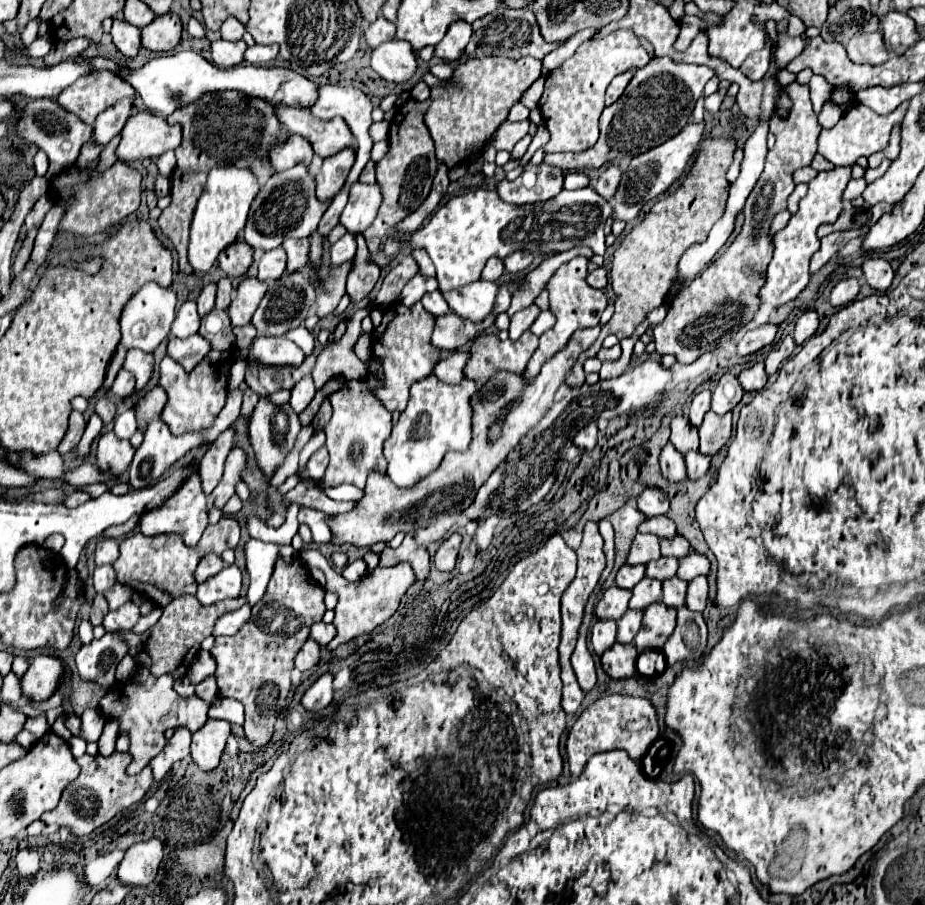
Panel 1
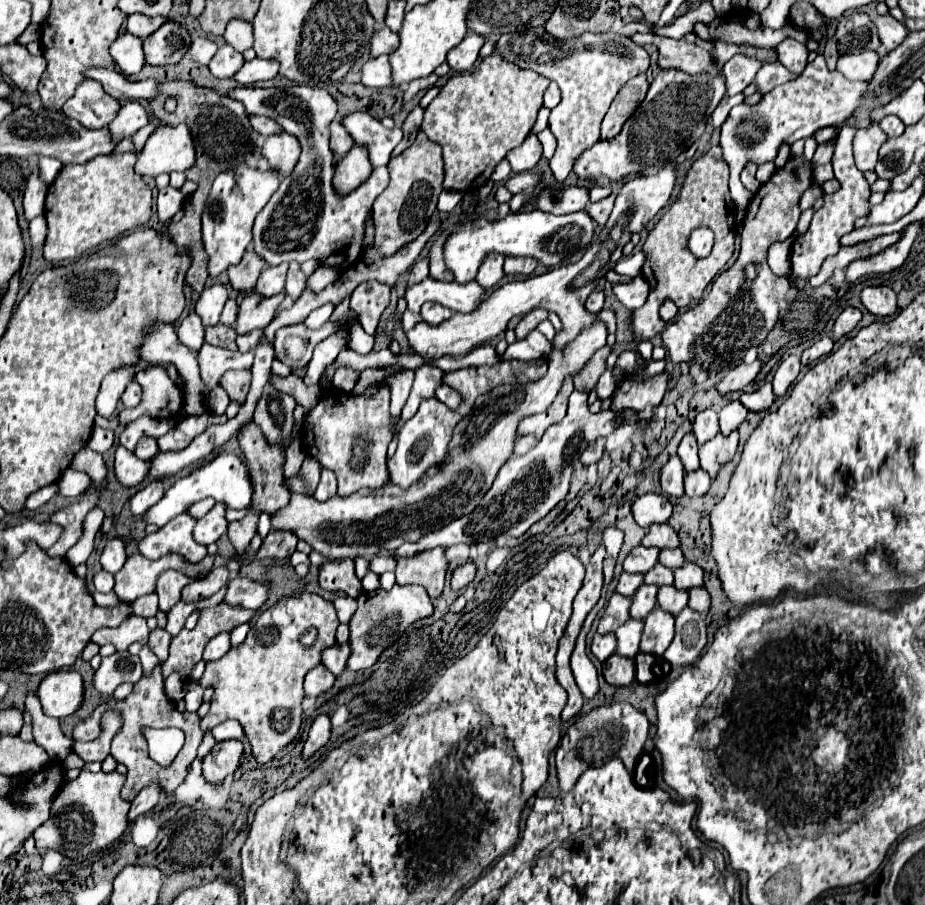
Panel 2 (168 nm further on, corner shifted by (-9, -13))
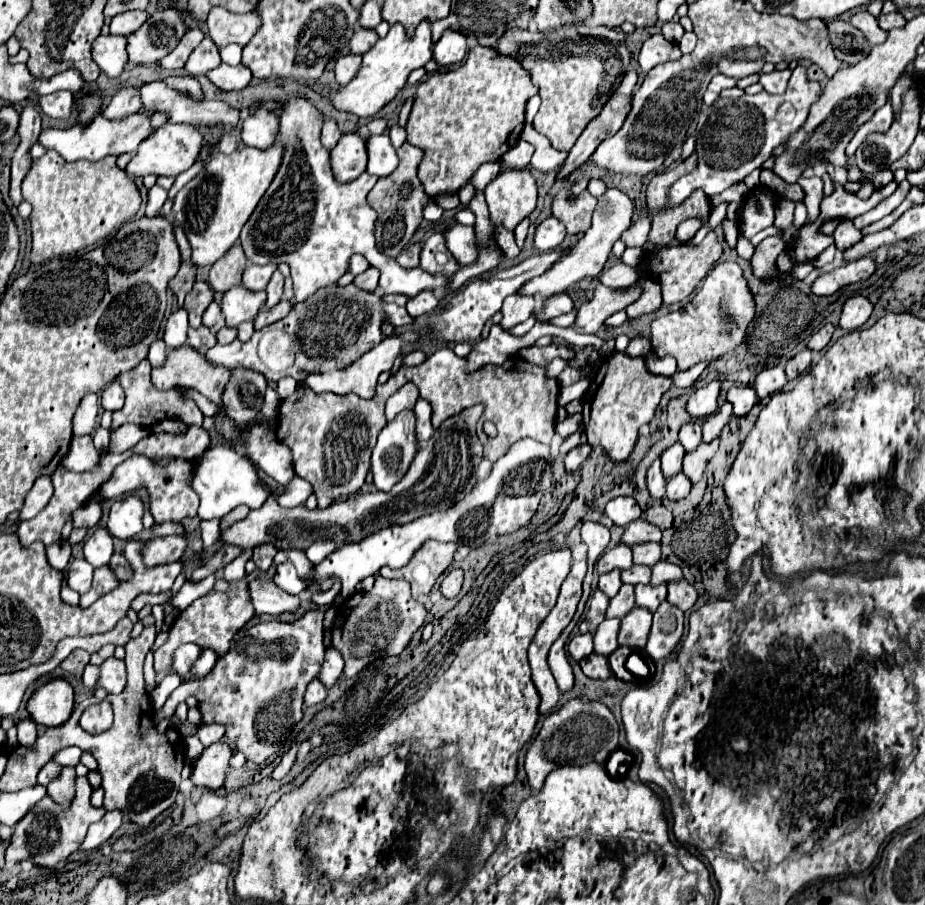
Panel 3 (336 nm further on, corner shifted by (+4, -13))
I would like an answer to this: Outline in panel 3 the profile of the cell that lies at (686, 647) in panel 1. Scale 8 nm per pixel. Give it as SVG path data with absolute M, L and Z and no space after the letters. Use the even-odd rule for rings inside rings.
M663 602L653 614L653 628L645 646L653 660L669 658L683 636L683 612L669 602Z

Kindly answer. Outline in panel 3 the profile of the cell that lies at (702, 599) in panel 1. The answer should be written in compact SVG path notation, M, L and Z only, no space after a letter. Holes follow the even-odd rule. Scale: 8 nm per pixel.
M677 580L667 584L667 600L681 608L683 612L691 610L697 600L697 590L687 580Z

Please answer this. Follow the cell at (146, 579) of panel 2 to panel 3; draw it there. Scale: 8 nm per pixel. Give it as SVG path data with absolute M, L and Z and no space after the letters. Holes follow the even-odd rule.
M103 566L103 568L97 568L95 570L95 576L93 576L93 588L89 590L89 594L83 594L81 596L81 608L87 608L91 606L95 600L99 600L103 594L111 592L113 588L117 588L119 584L119 578L115 576L113 568L111 566Z

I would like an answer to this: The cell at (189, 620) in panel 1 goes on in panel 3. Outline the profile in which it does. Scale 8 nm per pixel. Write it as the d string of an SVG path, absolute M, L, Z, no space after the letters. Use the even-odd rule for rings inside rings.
M219 578L213 586L213 590L209 594L205 594L203 598L195 600L191 606L187 606L179 620L171 626L169 630L169 640L155 650L155 672L159 676L167 676L171 672L171 660L173 660L173 652L187 642L199 644L199 646L211 646L219 656L223 656L229 650L229 642L235 636L235 632L239 628L243 628L245 622L249 622L253 618L253 606L249 600L249 592L247 592L247 580L237 580L237 582L225 582L223 578Z

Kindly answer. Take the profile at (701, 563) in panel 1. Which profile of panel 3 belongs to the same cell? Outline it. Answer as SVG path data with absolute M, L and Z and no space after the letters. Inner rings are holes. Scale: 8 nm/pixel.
M663 560L659 564L655 564L651 570L653 570L653 576L651 576L653 586L667 584L667 582L683 578L683 572L681 572L681 568L677 568L677 564L669 564L669 562L663 562Z

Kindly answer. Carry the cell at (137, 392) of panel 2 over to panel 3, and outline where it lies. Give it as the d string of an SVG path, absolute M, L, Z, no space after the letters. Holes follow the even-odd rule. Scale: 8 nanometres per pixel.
M117 380L111 382L111 384L101 392L101 406L103 406L105 410L115 412L115 410L119 410L119 408L123 406L123 402L125 402L125 392L123 392L123 388L121 388L121 384L119 384Z

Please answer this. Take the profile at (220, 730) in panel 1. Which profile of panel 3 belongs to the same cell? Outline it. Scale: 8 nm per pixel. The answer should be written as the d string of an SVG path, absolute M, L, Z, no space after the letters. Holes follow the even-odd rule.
M215 742L207 746L195 762L195 768L191 772L191 782L195 786L203 786L211 790L221 788L227 774L229 758L231 758L231 748L227 742Z

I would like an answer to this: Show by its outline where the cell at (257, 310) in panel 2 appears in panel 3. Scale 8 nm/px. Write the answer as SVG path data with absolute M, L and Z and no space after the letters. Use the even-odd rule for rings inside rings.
M243 286L227 290L221 300L221 310L227 326L239 326L245 320L253 320L259 308L265 304L265 298L265 292L251 292Z

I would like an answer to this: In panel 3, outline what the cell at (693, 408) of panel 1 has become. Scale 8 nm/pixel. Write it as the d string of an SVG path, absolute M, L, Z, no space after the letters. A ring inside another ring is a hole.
M689 420L679 430L679 442L687 452L695 450L701 444L701 420Z

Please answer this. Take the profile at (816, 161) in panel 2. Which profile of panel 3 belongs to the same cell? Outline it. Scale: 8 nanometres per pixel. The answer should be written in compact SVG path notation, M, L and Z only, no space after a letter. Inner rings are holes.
M799 176L797 181L805 192L804 204L807 208L807 222L809 220L815 220L820 212L820 202L823 199L823 182L821 178L812 177L805 178L805 176Z

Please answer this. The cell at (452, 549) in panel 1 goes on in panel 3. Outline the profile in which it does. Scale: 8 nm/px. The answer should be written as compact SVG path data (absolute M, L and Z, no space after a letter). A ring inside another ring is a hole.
M453 568L441 582L441 594L445 598L455 598L461 592L461 584L463 584L463 570Z

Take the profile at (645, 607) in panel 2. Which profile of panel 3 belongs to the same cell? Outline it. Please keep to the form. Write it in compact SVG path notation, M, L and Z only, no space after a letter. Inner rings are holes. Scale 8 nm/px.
M623 584L621 590L617 592L615 598L611 598L611 604L607 608L607 618L623 618L635 608L635 596L633 596L633 586Z

